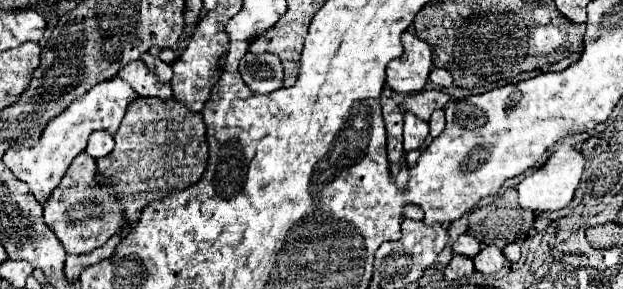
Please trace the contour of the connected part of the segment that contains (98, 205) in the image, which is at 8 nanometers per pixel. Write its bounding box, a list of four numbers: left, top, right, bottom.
[43,152,129,254]

